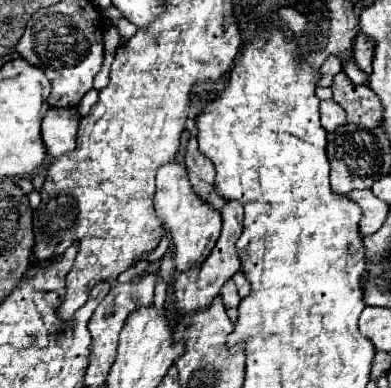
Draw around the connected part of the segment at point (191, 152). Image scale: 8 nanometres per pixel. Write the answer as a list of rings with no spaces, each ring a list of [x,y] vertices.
[[[191,137],[189,143],[187,143],[185,165],[189,169],[189,179],[191,179],[197,195],[201,195],[201,199],[205,199],[215,209],[221,211],[225,199],[215,191],[215,171],[213,171],[213,163],[197,149],[197,139],[195,137]]]

